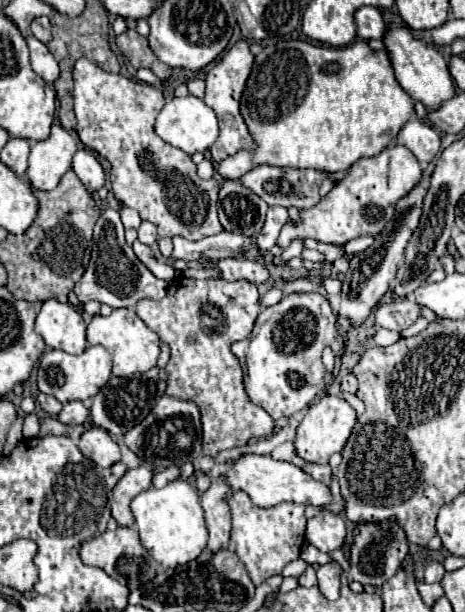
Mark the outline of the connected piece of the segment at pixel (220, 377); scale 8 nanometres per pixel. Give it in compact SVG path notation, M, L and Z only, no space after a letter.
M178 278L168 286L168 294L162 300L140 300L136 304L136 314L140 320L156 332L170 346L170 360L166 364L168 370L168 388L166 394L192 400L202 414L202 454L216 456L220 450L244 446L250 438L270 436L274 430L274 420L256 404L250 402L242 384L242 366L230 346L250 336L252 326L260 314L258 290L248 280L194 280L194 278Z

